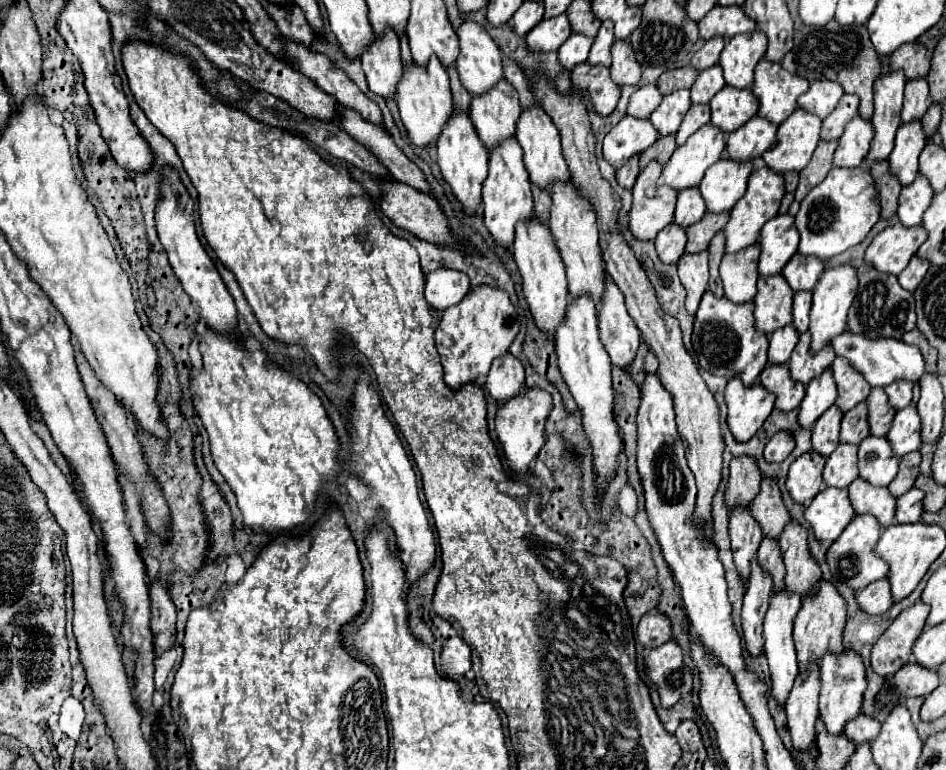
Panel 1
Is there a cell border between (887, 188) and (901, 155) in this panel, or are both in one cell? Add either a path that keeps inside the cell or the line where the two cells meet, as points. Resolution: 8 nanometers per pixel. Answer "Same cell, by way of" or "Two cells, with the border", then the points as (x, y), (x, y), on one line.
Two cells, with the border (888, 160), (890, 173), (894, 175), (895, 178), (898, 178), (899, 184), (902, 184), (903, 188)

